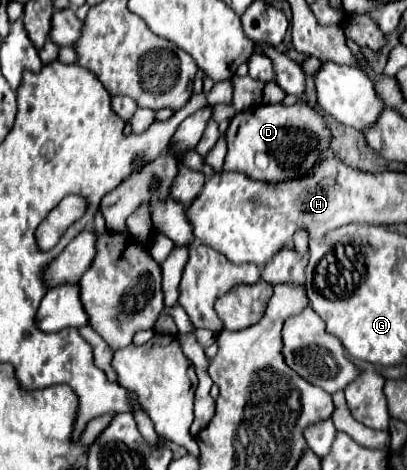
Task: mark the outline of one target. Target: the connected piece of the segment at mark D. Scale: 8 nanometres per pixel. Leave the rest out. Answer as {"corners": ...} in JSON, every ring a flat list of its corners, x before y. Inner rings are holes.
{"corners":[[296,103,290,107,284,105,258,105,254,111,236,113,226,129,228,155,224,163,224,171,242,171,252,179,260,181,284,181,296,175,306,175,318,163,322,151,330,147,330,131,326,129,322,117,304,103],[294,133,298,133,298,141,294,141],[256,153,268,153,270,165,260,171,254,165]]}

